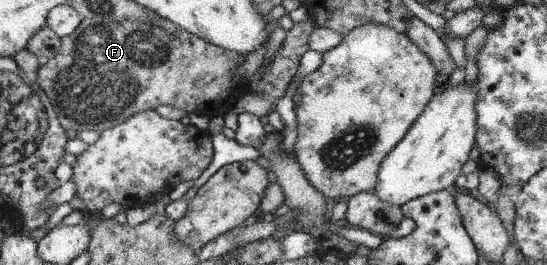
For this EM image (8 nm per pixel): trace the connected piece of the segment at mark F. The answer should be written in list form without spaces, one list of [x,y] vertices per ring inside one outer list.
[[[82,18],[70,35],[60,38],[58,53],[43,65],[39,65],[31,81],[43,99],[52,107],[60,127],[64,130],[102,132],[124,123],[134,113],[153,110],[159,105],[169,105],[182,109],[187,114],[196,113],[210,119],[231,111],[236,99],[249,91],[273,101],[282,97],[296,74],[300,57],[309,50],[307,38],[314,28],[310,20],[294,23],[268,63],[265,75],[260,74],[261,71],[258,69],[252,73],[250,79],[244,79],[244,77],[234,78],[234,71],[244,63],[245,57],[234,51],[211,45],[208,41],[184,31],[178,25],[172,35],[160,27],[153,27],[140,21],[130,21],[130,19],[122,19],[118,23],[98,24],[93,20]]]

